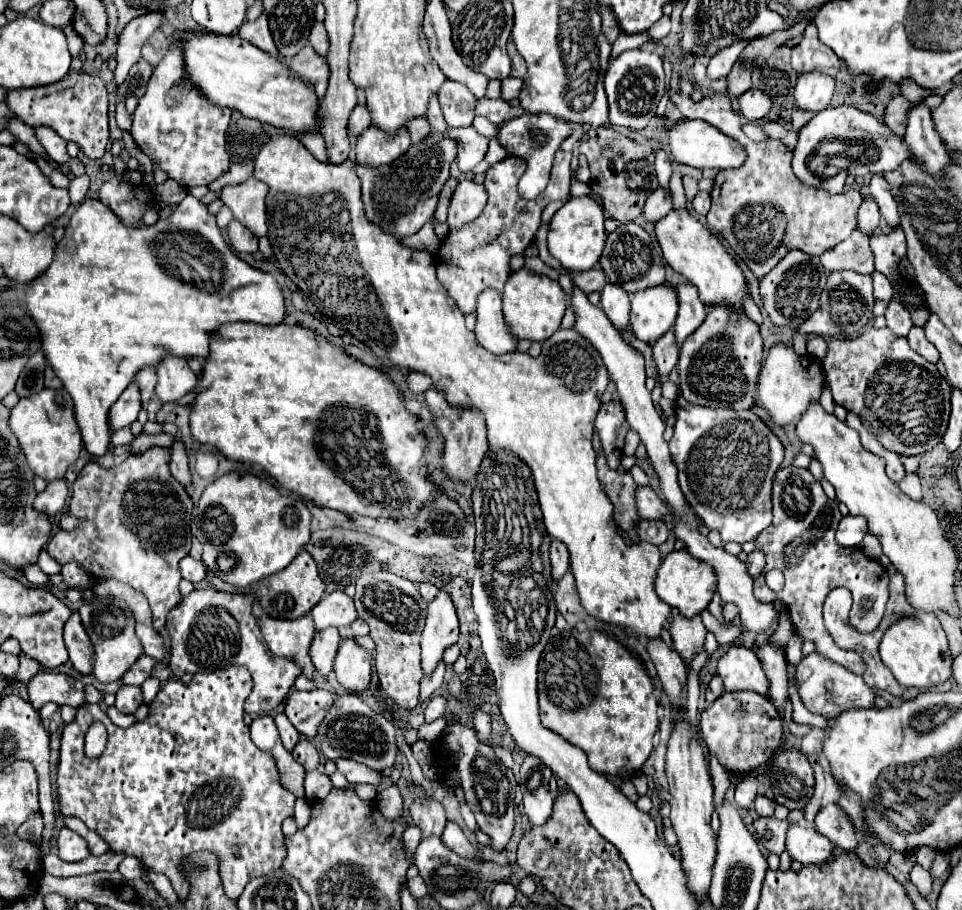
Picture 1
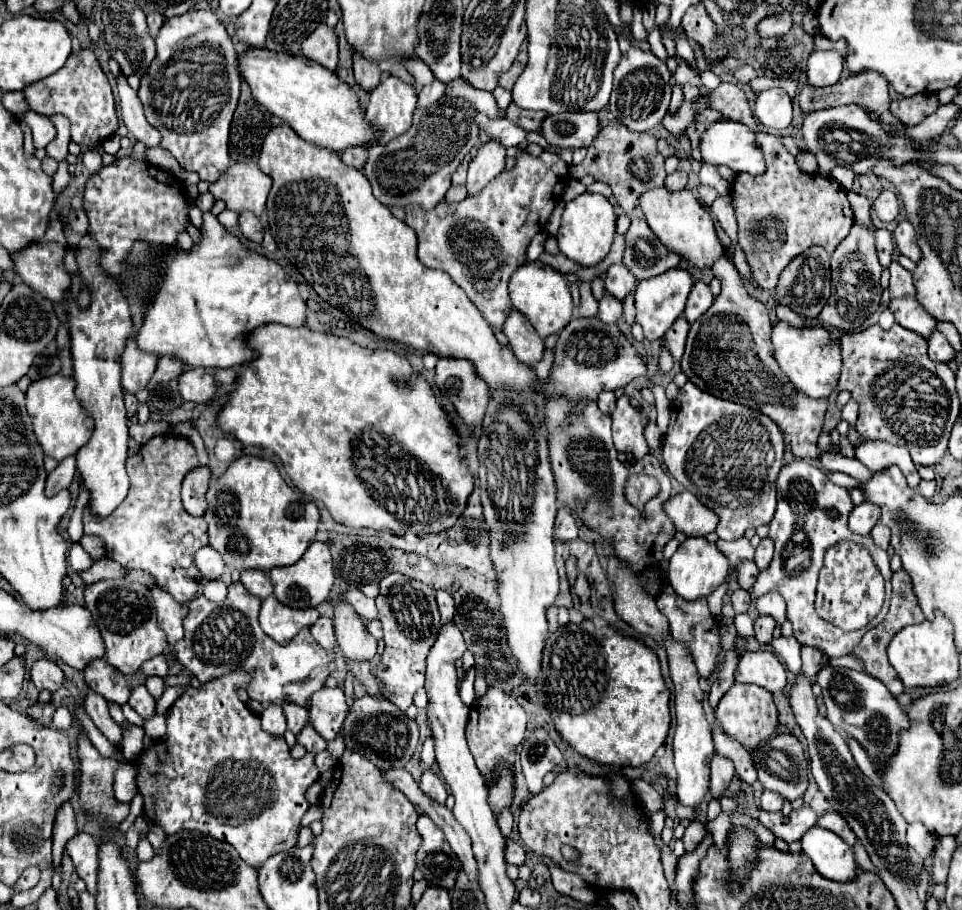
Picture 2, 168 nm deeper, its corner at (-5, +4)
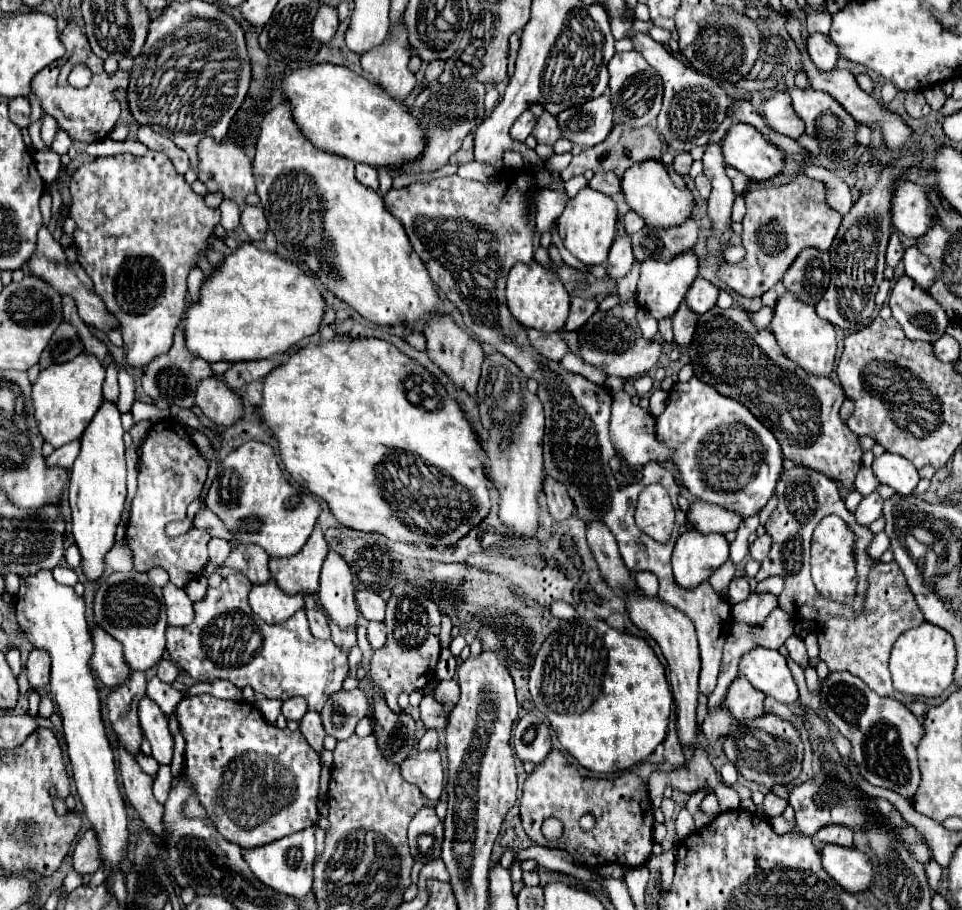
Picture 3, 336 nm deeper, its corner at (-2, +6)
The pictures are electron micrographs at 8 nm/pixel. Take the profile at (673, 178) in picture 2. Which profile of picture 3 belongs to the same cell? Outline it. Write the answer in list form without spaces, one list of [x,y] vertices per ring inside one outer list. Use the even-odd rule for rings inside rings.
[[[681,153],[681,155],[677,155],[675,161],[673,161],[673,169],[675,169],[679,175],[687,175],[689,169],[691,169],[691,163],[693,163],[691,155],[689,155],[689,153]]]

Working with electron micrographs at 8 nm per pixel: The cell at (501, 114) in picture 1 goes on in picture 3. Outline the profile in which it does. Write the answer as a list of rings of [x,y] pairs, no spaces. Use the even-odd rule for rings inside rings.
[[[543,111],[541,117],[537,119],[535,127],[533,127],[533,137],[537,137],[537,143],[549,143],[549,145],[553,145],[561,137],[557,119],[551,113]]]

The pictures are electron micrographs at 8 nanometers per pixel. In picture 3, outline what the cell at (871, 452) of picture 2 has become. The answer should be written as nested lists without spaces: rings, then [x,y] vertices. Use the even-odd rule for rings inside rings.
[[[883,453],[873,461],[873,473],[883,483],[893,487],[901,495],[911,495],[919,483],[917,469],[895,453]]]

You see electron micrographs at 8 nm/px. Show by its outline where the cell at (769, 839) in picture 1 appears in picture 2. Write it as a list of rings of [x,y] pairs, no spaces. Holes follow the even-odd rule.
[[[802,805],[798,811],[792,811],[790,817],[760,809],[758,821],[764,827],[768,827],[776,837],[782,837],[786,843],[792,843],[792,841],[800,841],[802,835],[816,825],[818,813],[812,811],[808,805]]]

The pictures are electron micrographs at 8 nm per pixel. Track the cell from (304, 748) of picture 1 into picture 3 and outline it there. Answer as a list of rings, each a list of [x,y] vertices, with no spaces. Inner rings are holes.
[[[309,711],[309,713],[301,719],[299,729],[301,729],[301,735],[307,739],[307,743],[309,743],[315,751],[321,751],[321,749],[323,749],[325,731],[323,731],[323,723],[321,723],[319,713],[311,713],[311,711]]]

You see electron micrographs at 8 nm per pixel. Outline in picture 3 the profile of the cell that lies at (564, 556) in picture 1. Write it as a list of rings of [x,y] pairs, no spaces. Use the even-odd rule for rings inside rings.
[[[545,475],[543,489],[545,489],[547,509],[549,509],[551,517],[553,517],[555,521],[565,521],[565,519],[569,519],[569,517],[573,515],[575,507],[573,507],[573,501],[571,501],[567,489],[565,489],[559,481],[551,479],[549,475]]]

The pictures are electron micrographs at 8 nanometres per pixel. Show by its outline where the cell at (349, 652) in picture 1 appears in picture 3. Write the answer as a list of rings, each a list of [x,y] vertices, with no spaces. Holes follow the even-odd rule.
[[[329,551],[319,585],[319,603],[323,605],[327,617],[339,627],[349,629],[359,623],[359,609],[355,603],[353,579],[347,563],[333,551]]]

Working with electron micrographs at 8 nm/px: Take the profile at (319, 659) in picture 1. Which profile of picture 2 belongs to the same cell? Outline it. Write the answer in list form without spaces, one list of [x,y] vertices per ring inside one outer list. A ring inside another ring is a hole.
[[[318,617],[318,621],[310,627],[314,639],[324,647],[324,649],[334,649],[336,647],[336,637],[334,637],[334,625],[332,619],[328,617]]]

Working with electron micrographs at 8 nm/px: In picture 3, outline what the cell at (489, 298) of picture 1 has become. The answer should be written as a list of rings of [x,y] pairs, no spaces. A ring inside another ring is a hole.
[[[527,329],[527,337],[531,339],[531,345],[535,347],[535,351],[539,351],[551,361],[559,361],[569,351],[567,343],[559,339],[557,333],[543,333],[537,329]]]

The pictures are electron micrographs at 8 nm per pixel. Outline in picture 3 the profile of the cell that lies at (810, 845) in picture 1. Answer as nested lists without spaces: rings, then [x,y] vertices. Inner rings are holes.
[[[823,845],[819,847],[821,863],[827,875],[837,881],[845,891],[859,893],[867,891],[873,877],[871,859],[857,851],[855,847],[839,847],[839,845]]]

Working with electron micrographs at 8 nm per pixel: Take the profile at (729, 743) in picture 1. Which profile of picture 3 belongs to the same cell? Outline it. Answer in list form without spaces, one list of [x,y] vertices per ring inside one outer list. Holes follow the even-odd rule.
[[[737,677],[725,695],[725,707],[731,711],[733,719],[757,719],[765,715],[763,707],[765,695],[757,691],[745,677]]]

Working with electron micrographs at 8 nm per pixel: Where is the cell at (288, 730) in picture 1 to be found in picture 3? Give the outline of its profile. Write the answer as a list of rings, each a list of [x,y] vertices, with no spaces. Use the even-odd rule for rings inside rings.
[[[293,697],[283,701],[283,715],[285,719],[293,719],[293,721],[301,721],[301,717],[307,713],[307,703],[303,697]]]

